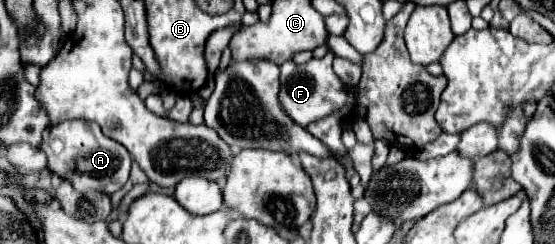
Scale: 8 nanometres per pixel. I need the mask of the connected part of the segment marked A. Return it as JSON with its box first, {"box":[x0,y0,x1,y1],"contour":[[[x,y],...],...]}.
{"box":[40,119,128,195],"contour":[[[72,119],[52,125],[48,137],[40,143],[40,149],[48,157],[50,173],[68,179],[76,191],[102,191],[106,195],[118,191],[128,181],[128,151],[124,145],[106,137],[92,121]]]}

